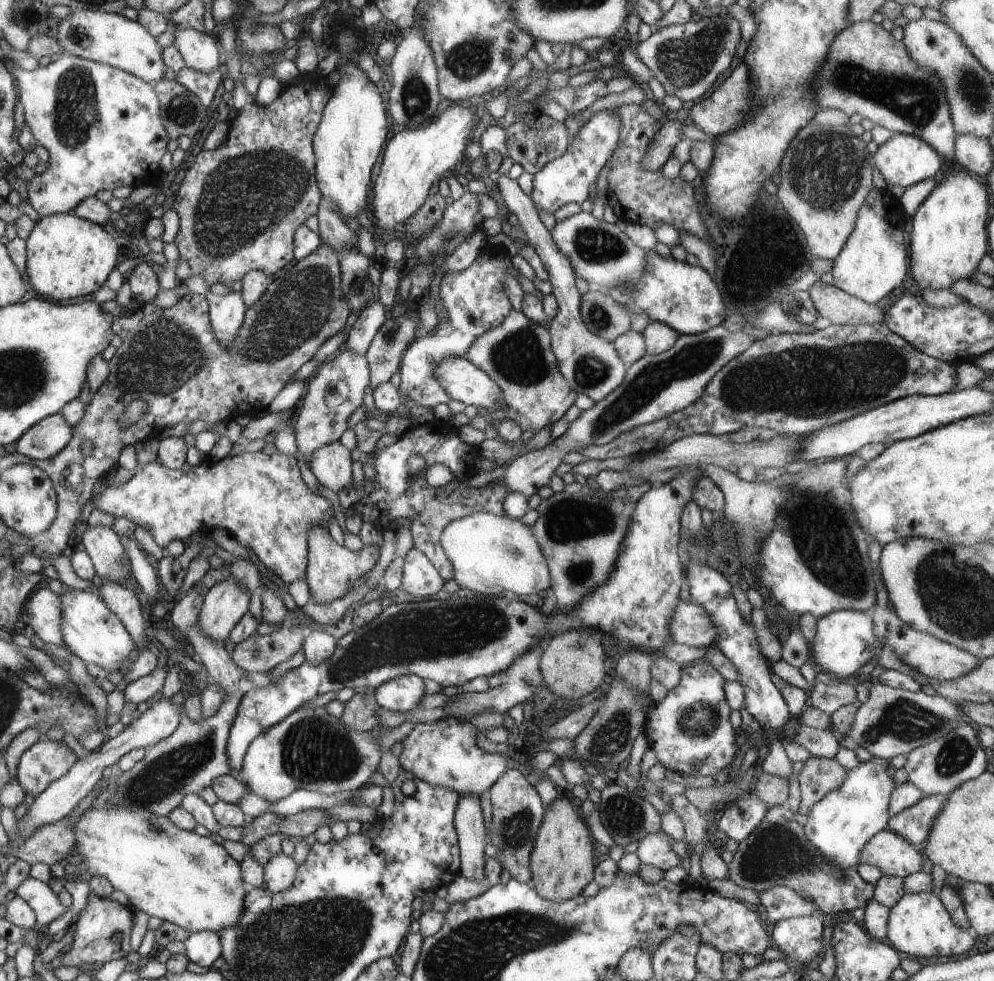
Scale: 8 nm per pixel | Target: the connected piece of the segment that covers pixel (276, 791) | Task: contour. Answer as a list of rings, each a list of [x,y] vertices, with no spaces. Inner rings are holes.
[[[304,706],[252,740],[238,780],[248,786],[249,792],[268,802],[280,802],[300,789],[328,796],[340,790],[356,790],[365,786],[378,768],[382,756],[380,734],[390,728],[380,723],[378,728],[358,732],[330,716],[324,707]]]

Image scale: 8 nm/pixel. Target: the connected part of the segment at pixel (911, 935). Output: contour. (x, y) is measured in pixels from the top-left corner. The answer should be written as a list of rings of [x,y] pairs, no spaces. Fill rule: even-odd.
[[[905,893],[892,908],[888,914],[886,938],[898,952],[908,954],[912,958],[930,958],[962,956],[976,942],[976,934],[971,929],[964,930],[960,928],[948,914],[947,907],[940,898],[934,894],[908,894]]]

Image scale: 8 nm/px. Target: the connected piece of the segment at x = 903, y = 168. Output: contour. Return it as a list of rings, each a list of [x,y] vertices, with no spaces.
[[[894,134],[887,142],[880,145],[873,154],[874,164],[884,177],[887,185],[902,186],[909,188],[918,182],[935,177],[940,170],[943,170],[943,158],[932,148],[931,144],[926,144],[924,140],[912,135]]]

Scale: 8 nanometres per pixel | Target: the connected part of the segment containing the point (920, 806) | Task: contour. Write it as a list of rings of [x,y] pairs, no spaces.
[[[948,795],[926,796],[914,806],[894,814],[888,820],[887,829],[904,838],[908,844],[925,843],[934,820],[948,804]]]

